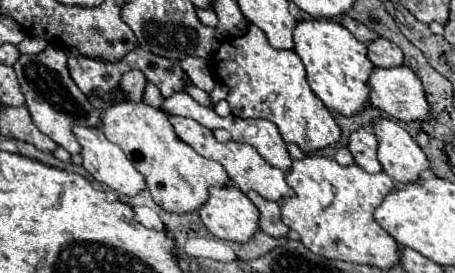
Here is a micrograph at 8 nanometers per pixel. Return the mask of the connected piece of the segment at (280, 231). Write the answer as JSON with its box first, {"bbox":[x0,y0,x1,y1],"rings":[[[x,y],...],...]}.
{"bbox":[246,190,290,238],"rings":[[[250,190],[246,196],[248,196],[248,198],[256,204],[256,208],[260,210],[260,230],[266,232],[268,236],[284,238],[290,228],[282,222],[278,202],[270,202],[270,200],[262,198],[262,196],[260,196],[258,192],[254,192],[254,190]]]}

